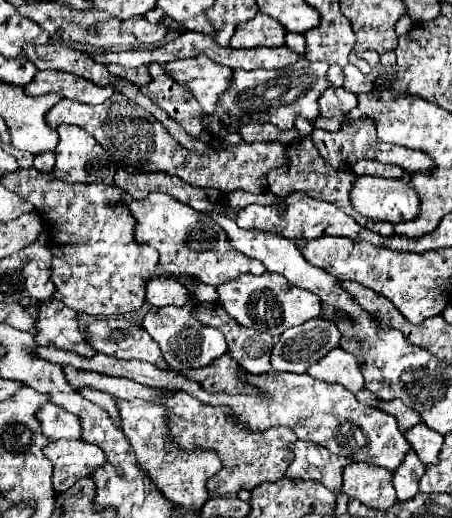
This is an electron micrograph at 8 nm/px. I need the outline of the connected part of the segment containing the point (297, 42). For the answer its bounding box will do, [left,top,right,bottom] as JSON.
[285,32,305,54]

